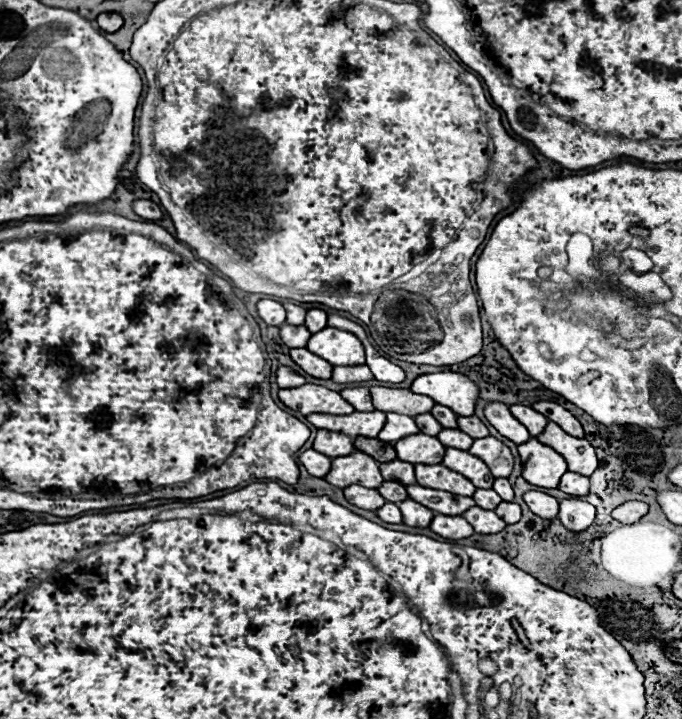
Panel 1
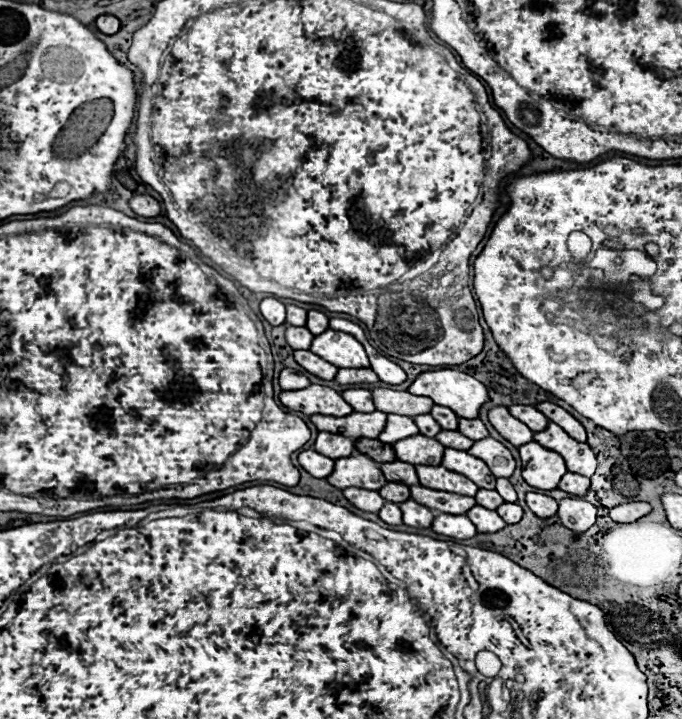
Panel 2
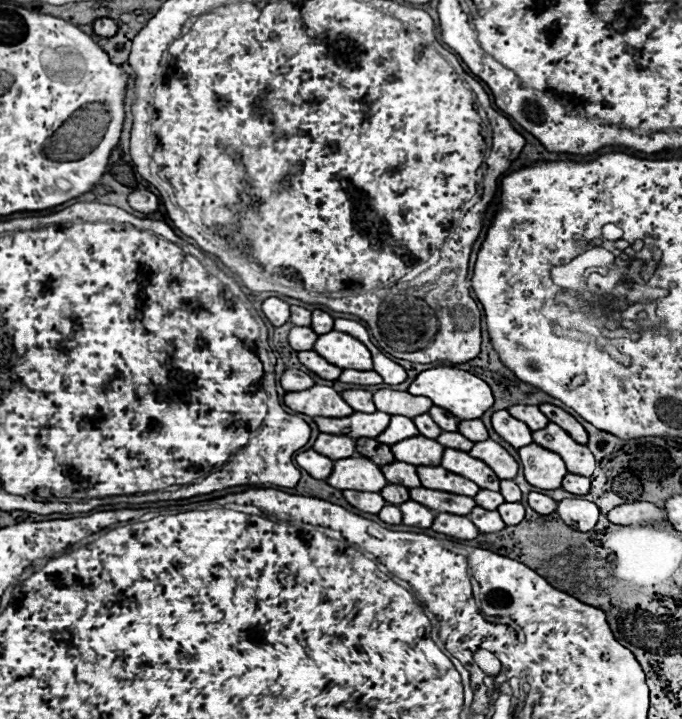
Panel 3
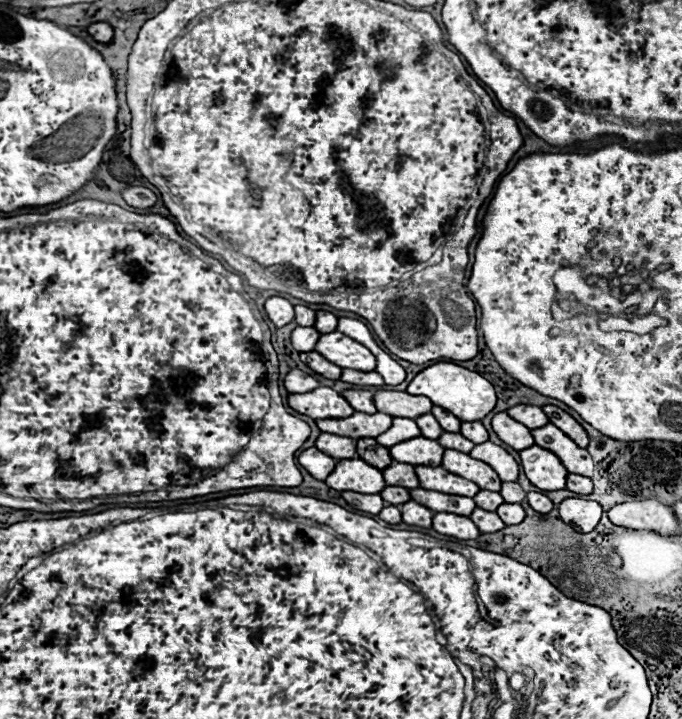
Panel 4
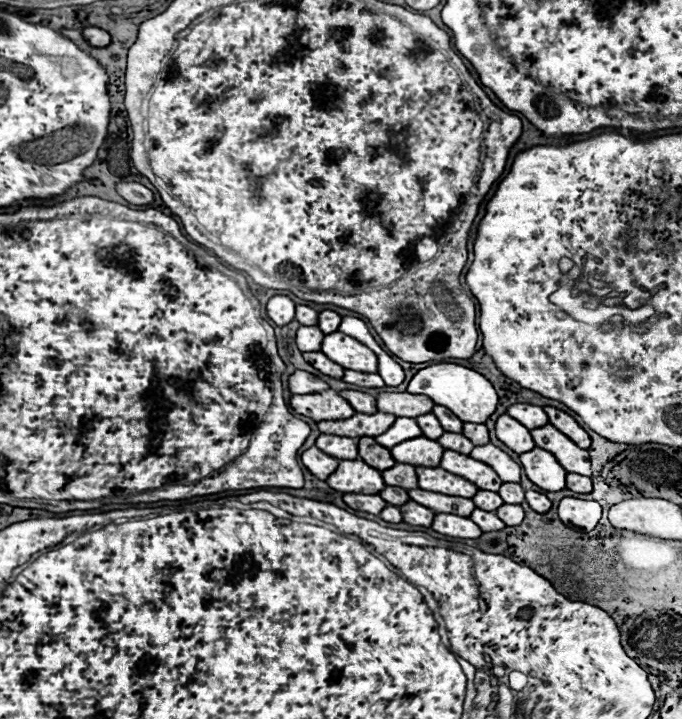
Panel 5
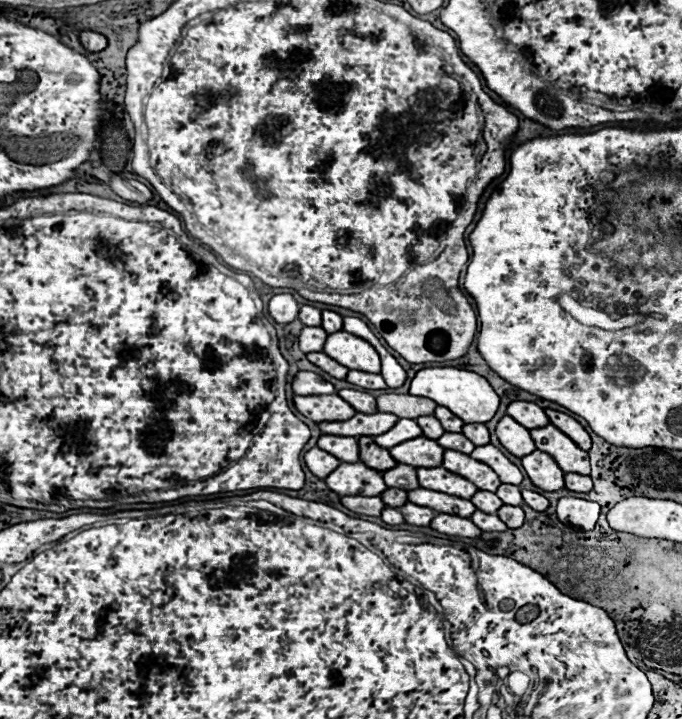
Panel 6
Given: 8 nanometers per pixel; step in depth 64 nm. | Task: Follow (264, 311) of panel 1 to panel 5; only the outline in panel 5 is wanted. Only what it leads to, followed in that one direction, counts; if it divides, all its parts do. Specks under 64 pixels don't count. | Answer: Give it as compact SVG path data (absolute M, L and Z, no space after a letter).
M272 296L266 304L266 312L268 316L278 324L278 326L286 326L294 320L296 314L296 304L288 298L288 296Z

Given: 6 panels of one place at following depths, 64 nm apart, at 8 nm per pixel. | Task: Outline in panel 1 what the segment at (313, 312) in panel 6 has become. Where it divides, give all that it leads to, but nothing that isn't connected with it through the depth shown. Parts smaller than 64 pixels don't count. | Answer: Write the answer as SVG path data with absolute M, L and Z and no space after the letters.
M286 304L286 322L288 324L304 324L304 318L306 318L306 310L300 308L300 306L294 306L294 304Z

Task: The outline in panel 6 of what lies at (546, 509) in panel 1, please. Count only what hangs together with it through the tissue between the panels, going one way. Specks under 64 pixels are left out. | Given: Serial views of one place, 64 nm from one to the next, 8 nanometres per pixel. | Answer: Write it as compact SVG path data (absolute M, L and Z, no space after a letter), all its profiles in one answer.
M522 490L522 498L524 498L524 502L526 502L530 508L534 508L534 510L538 510L538 512L544 512L544 510L548 508L548 500L546 500L544 496L532 492L532 490Z

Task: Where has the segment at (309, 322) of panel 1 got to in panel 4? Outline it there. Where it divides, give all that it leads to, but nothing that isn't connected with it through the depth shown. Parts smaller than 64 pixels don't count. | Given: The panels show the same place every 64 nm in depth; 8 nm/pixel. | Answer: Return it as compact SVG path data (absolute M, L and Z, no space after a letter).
M318 310L318 312L316 312L316 324L314 324L314 328L316 328L320 334L334 332L334 330L336 330L336 324L338 324L338 318L336 318L332 312L324 312L324 310Z

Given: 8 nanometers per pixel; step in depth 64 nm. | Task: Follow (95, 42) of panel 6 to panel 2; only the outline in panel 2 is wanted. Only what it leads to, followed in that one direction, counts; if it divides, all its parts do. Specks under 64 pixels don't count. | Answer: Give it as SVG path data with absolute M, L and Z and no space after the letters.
M98 16L96 18L96 28L102 34L116 34L120 30L120 20L114 16Z

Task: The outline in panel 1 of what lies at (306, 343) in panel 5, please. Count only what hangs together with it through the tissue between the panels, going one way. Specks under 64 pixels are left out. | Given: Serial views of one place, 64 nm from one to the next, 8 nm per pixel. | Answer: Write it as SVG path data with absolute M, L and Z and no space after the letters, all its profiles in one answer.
M282 324L280 326L280 336L288 348L306 348L306 340L310 340L310 332L306 326L292 326L292 324Z

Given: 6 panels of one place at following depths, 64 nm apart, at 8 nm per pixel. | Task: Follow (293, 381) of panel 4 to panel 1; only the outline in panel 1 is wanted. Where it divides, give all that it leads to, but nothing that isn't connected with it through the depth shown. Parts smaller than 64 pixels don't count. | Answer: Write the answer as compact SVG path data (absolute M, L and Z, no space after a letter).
M280 366L280 368L278 368L278 372L276 372L276 382L278 382L280 388L298 388L298 386L306 384L306 380L304 380L300 374L292 372L288 366Z

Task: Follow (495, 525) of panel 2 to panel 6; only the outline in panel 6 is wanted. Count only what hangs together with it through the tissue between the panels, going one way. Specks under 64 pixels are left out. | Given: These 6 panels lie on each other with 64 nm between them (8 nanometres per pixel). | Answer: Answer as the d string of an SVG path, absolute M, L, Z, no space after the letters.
M476 510L470 520L474 520L474 524L478 524L478 528L482 528L482 532L504 532L508 526L496 516L496 514L486 514Z

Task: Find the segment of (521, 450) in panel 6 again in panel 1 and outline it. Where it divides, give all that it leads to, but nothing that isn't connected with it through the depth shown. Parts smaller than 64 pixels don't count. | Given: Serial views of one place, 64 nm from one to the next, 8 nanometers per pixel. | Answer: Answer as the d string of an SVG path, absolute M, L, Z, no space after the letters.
M490 402L486 408L484 408L484 414L486 418L490 420L490 424L502 434L506 436L508 440L512 440L514 444L524 444L526 440L530 440L530 432L526 430L524 424L520 424L508 410L506 404L502 402Z

